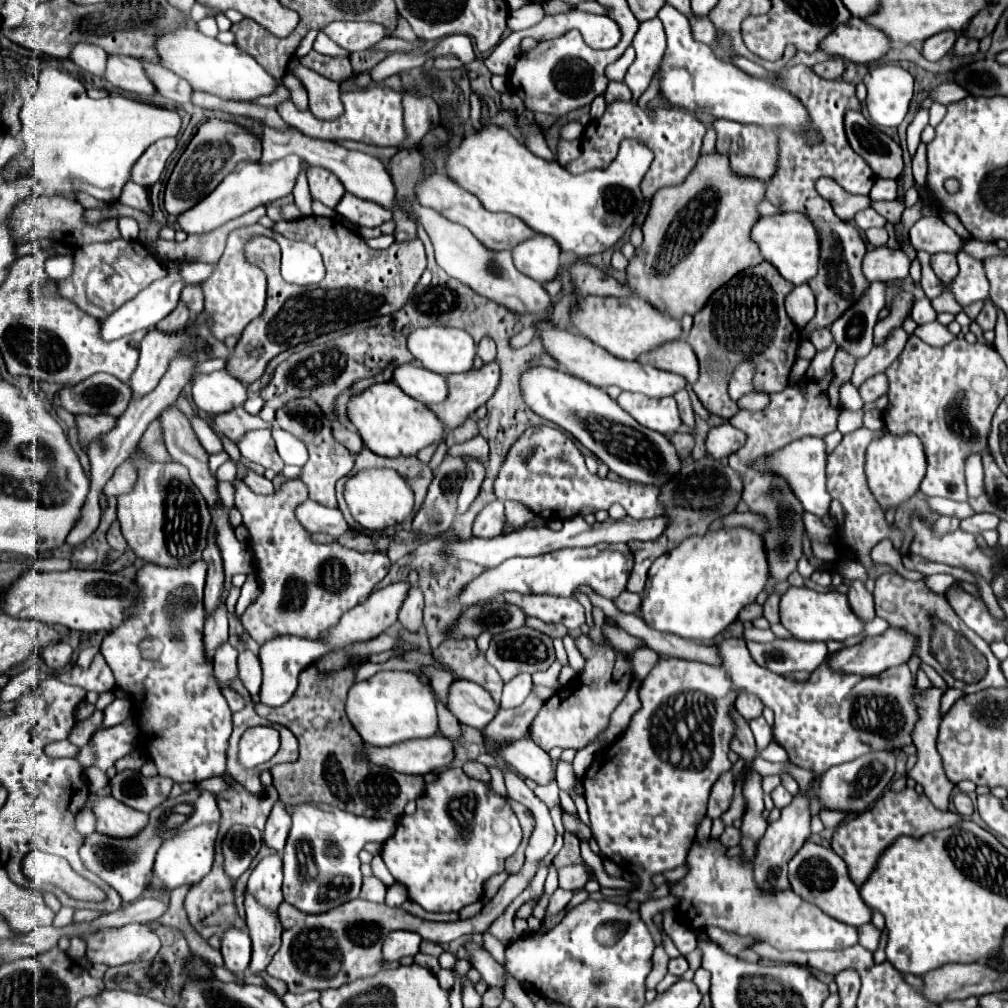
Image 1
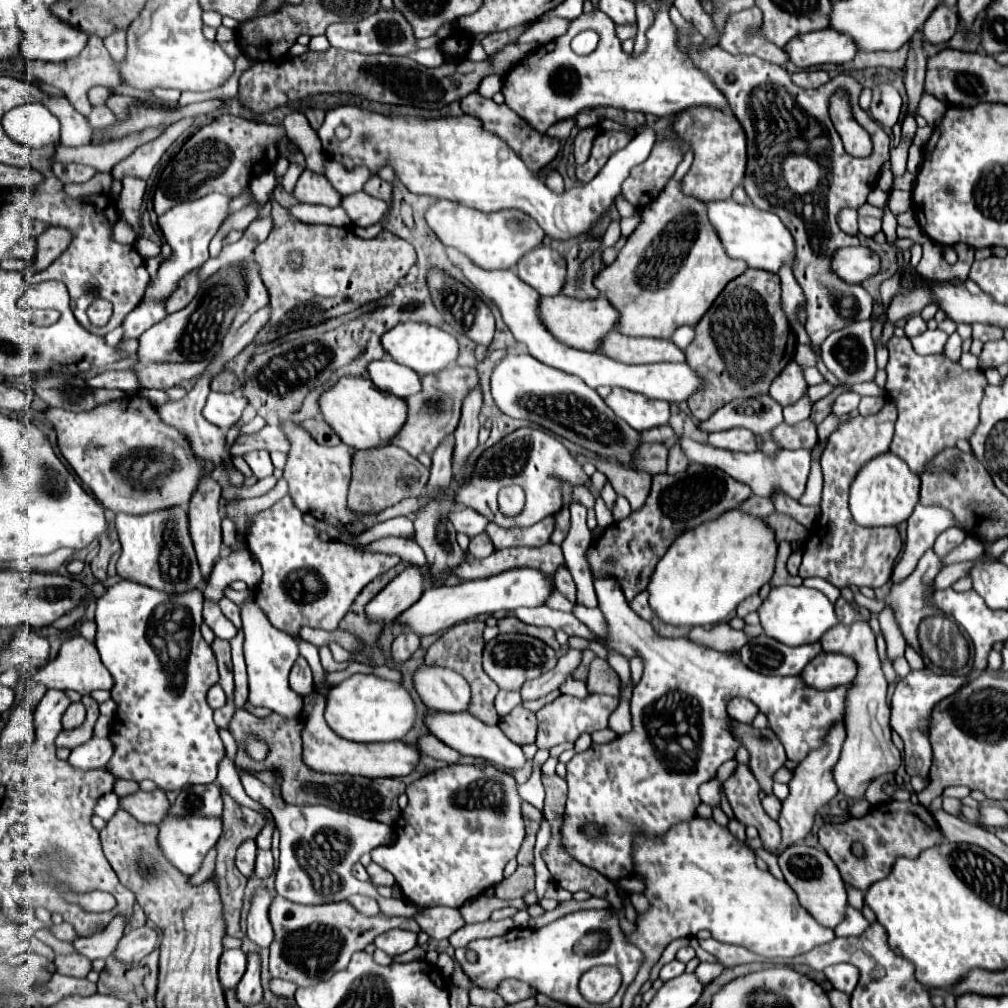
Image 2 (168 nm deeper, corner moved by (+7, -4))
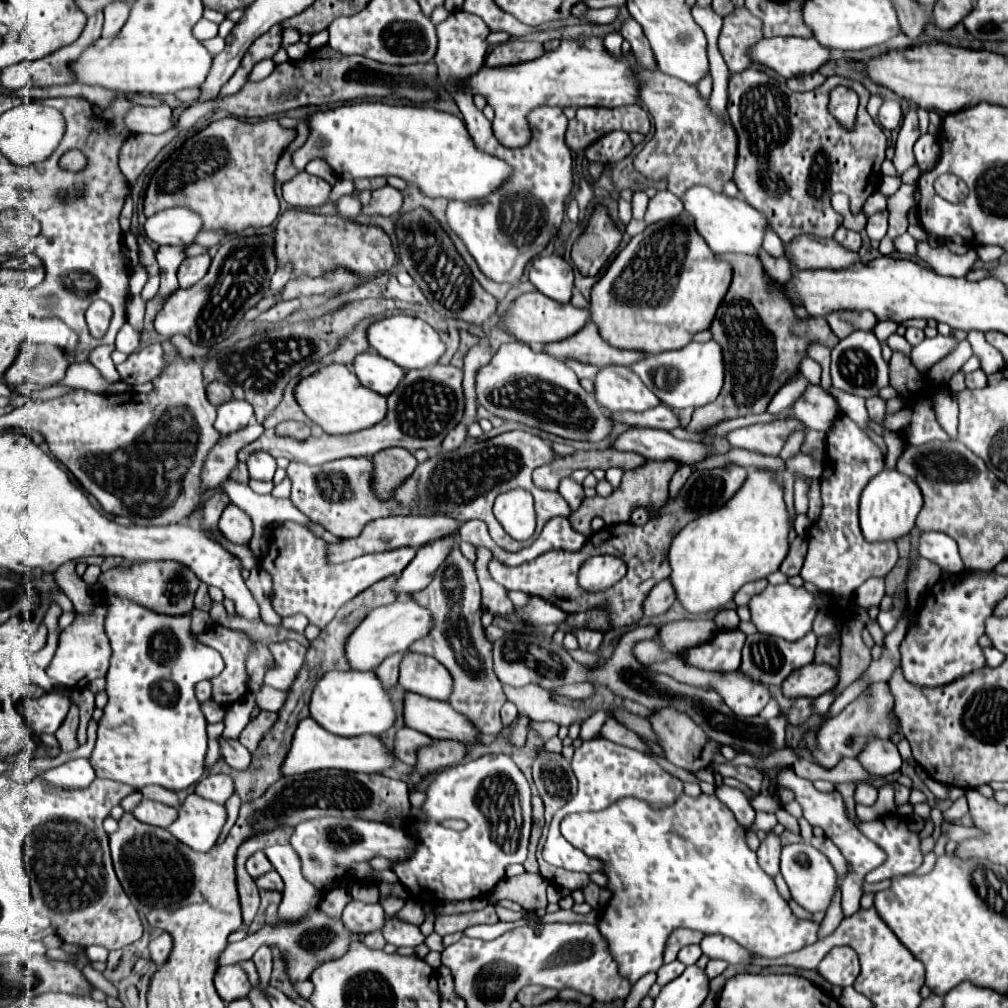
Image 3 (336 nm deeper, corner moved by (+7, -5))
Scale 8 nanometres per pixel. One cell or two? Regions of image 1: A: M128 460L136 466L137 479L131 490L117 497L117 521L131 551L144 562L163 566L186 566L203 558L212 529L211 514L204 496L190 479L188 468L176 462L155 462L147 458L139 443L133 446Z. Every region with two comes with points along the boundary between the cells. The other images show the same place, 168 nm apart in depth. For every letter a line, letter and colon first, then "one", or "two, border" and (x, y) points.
A: one

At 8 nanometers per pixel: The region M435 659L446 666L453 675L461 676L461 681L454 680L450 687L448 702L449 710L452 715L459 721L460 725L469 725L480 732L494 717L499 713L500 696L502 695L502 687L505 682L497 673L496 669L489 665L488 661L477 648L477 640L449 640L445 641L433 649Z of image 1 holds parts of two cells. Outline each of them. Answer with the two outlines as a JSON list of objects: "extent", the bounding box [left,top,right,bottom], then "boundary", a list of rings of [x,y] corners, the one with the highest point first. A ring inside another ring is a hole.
[{"extent":[432,638,505,704],"boundary":[[[447,638],[432,652],[435,659],[446,666],[453,675],[461,676],[463,680],[484,687],[494,701],[500,704],[505,682],[479,652],[477,640],[457,641]]]},{"extent":[449,680,500,732],"boundary":[[[454,680],[450,687],[449,710],[460,725],[480,732],[499,713],[500,704],[484,687],[468,680]]]}]

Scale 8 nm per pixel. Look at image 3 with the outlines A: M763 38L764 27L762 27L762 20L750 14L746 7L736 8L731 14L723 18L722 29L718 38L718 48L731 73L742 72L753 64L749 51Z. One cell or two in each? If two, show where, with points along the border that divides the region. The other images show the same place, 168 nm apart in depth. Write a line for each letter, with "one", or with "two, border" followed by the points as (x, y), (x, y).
A: one

